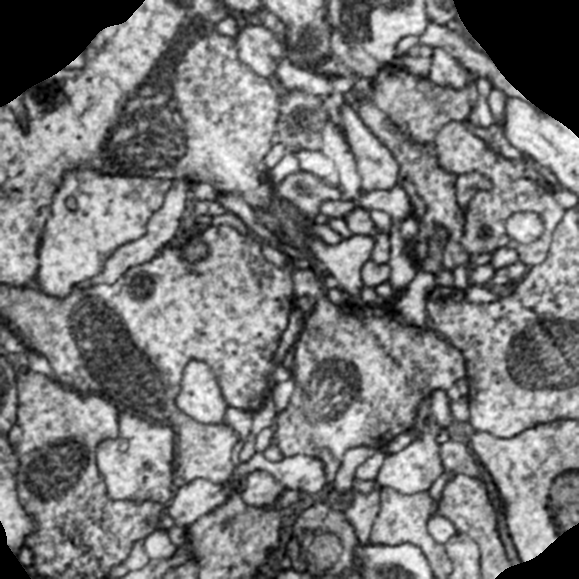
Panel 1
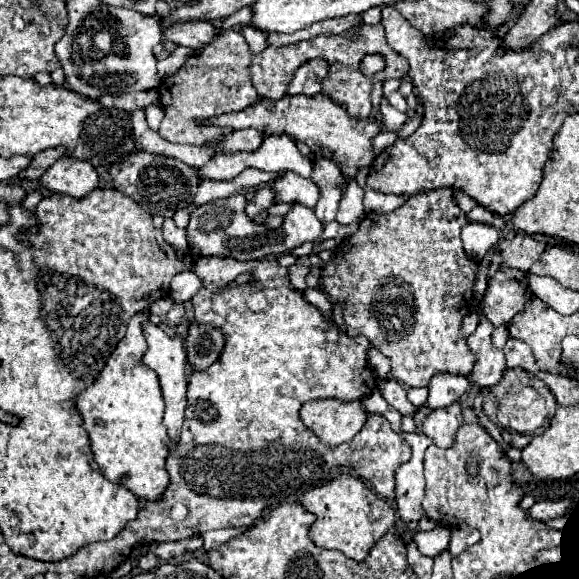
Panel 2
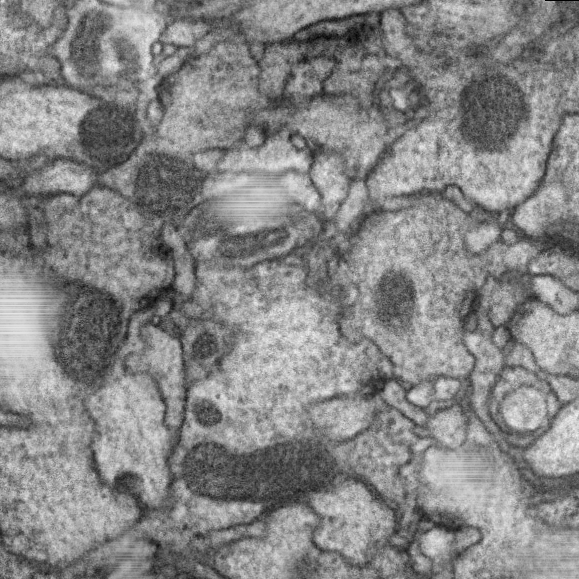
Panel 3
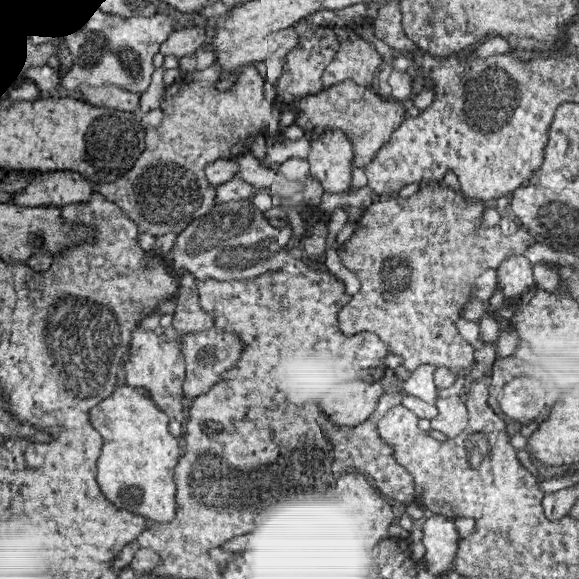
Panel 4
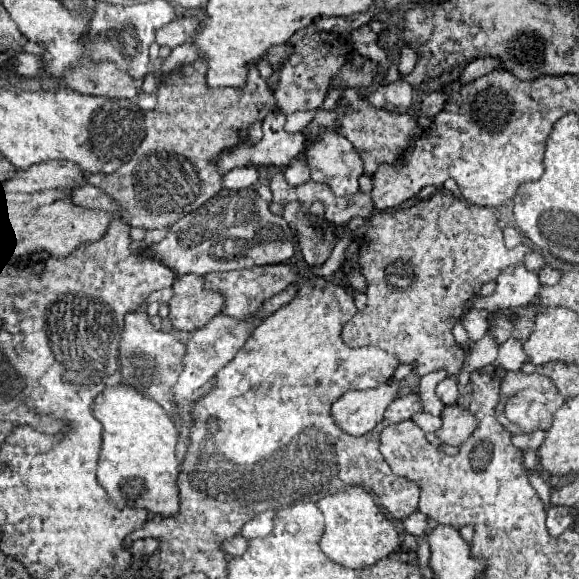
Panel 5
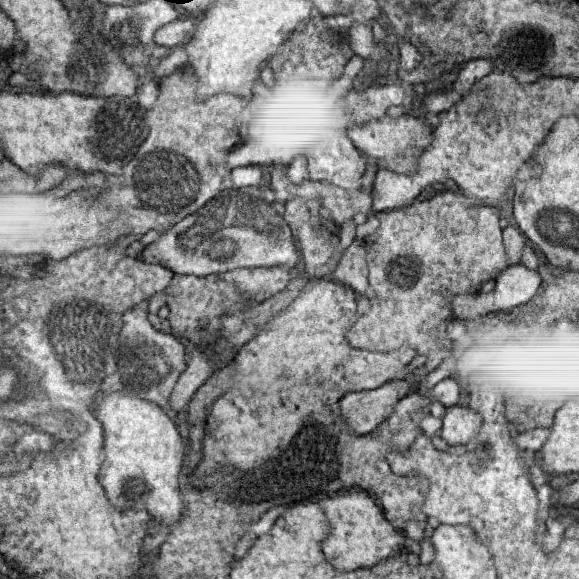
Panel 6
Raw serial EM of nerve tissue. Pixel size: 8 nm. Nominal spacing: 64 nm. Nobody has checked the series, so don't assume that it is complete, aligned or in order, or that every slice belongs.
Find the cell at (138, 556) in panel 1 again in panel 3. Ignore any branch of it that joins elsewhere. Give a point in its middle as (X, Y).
(420, 563)

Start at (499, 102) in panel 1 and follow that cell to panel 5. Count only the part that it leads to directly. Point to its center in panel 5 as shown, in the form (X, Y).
(172, 173)

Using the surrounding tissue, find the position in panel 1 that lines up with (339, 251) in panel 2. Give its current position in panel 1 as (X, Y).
(349, 308)

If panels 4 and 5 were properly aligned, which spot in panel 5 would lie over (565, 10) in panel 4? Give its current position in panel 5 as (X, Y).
(567, 21)

